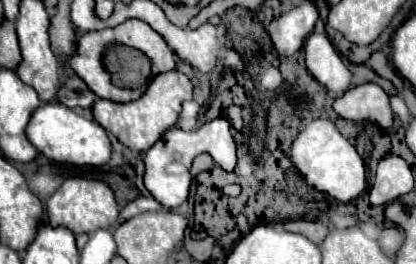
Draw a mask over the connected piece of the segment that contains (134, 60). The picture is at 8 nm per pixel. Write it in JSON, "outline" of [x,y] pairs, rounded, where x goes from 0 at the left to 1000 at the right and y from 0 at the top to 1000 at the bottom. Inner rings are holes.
{"outline":[[[264,178],[260,186],[260,239],[284,269],[293,254],[293,299],[284,292],[279,314],[288,330],[341,330],[361,299],[361,231],[337,193],[308,178]]]}

